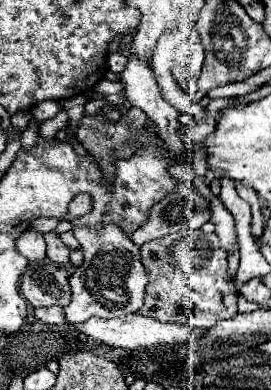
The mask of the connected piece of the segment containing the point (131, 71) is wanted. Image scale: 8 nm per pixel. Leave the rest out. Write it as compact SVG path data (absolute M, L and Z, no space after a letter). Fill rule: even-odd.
M129 57L125 71L121 73L121 83L127 95L127 101L133 107L139 107L147 113L147 117L157 125L157 131L169 145L171 153L185 153L185 143L181 141L179 129L179 113L173 105L169 105L161 89L157 85L155 73L151 69L151 61L141 61L139 57Z

